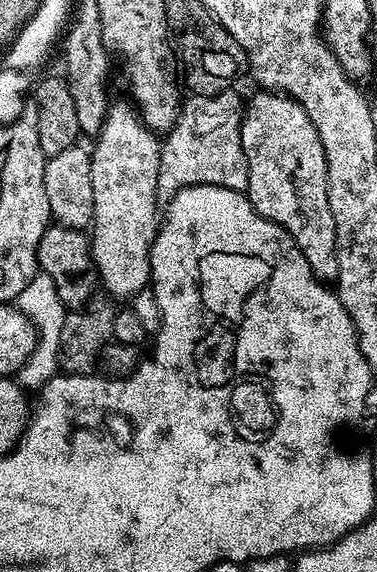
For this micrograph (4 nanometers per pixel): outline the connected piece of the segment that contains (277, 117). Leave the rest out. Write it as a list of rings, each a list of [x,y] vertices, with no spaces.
[[[258,90],[255,93],[255,96],[248,100],[242,113],[242,149],[248,170],[248,186],[245,193],[258,213],[278,224],[294,239],[308,266],[319,280],[337,281],[336,222],[332,218],[332,206],[328,202],[326,155],[316,134],[316,126],[312,126],[306,111],[289,96],[273,90]]]

